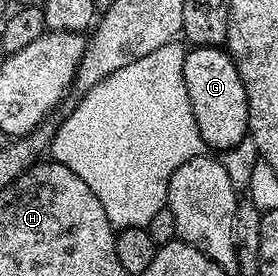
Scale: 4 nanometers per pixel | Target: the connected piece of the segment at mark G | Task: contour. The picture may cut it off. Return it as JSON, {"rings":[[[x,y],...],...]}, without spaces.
{"rings":[[[190,47],[183,62],[183,82],[187,82],[187,98],[191,98],[191,110],[199,126],[206,149],[224,150],[239,146],[249,134],[249,107],[247,90],[243,90],[243,78],[235,70],[235,62],[224,47]]]}

